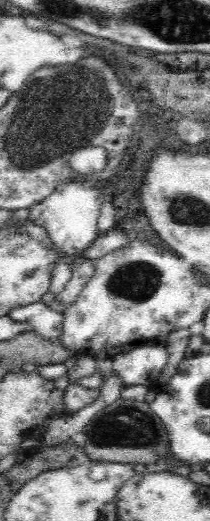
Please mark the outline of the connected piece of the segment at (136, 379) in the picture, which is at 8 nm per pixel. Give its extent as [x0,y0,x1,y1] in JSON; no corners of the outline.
[112,344,167,388]

